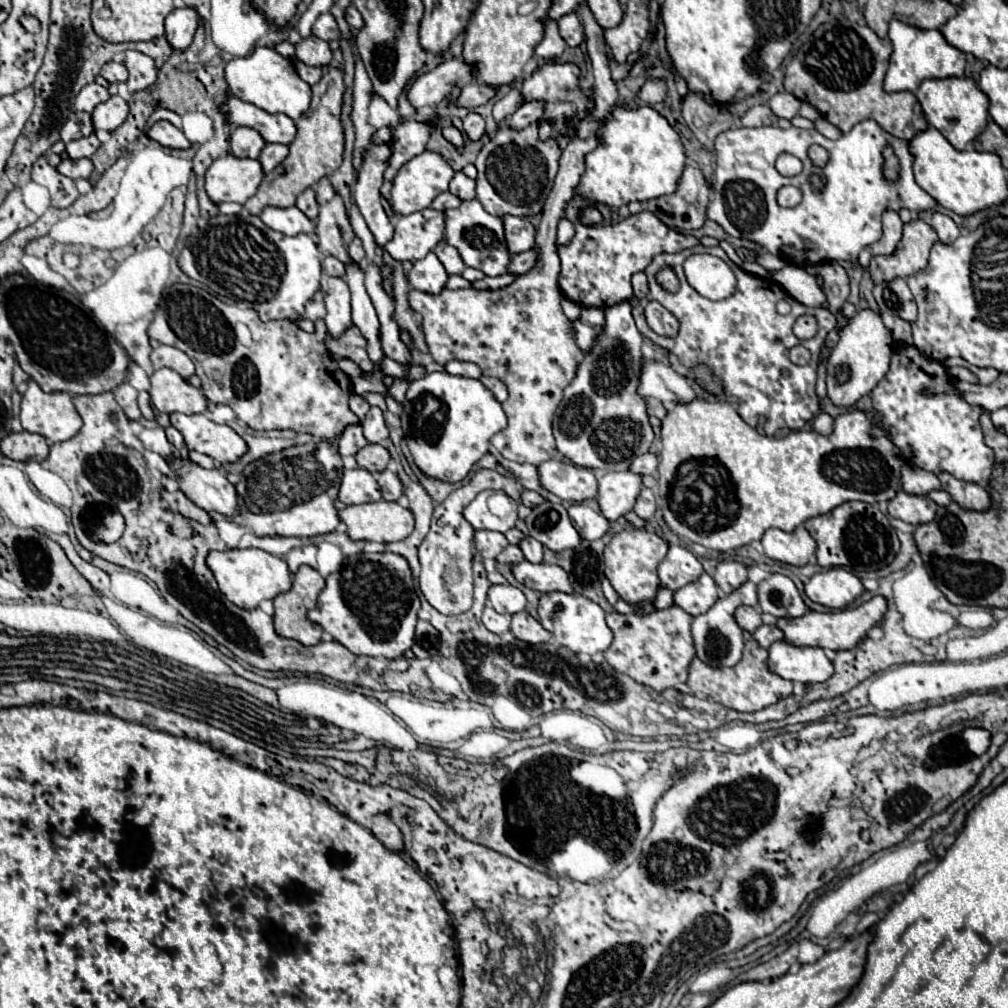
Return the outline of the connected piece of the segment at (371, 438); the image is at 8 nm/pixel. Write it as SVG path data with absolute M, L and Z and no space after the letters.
M370 408L368 410L366 418L362 420L362 430L364 430L364 438L370 444L380 444L380 442L384 442L388 438L388 428L384 424L380 408Z

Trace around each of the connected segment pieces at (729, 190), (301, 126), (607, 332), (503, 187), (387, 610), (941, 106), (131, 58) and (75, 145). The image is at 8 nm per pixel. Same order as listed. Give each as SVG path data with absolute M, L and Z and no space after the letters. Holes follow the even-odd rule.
M874 120L856 124L838 140L828 140L816 130L802 130L796 126L790 126L788 130L774 126L726 130L716 138L714 192L710 196L706 218L720 224L726 234L752 240L766 252L784 256L794 266L804 268L808 264L830 260L854 262L862 248L878 242L882 236L880 218L886 208L894 212L900 212L902 208L924 212L936 206L936 200L916 184L912 166L914 154L910 154L908 142L884 132ZM810 144L820 144L830 154L824 170L826 188L820 192L814 192L808 182L810 174L816 172L806 154ZM888 144L900 164L900 176L896 182L890 182L884 176L882 152ZM784 152L794 154L804 164L804 170L794 178L780 176L774 168L776 158ZM786 184L802 190L804 198L796 208L782 208L776 202L778 190Z
M328 68L328 72L320 80L320 88L312 86L312 102L308 114L302 114L296 120L296 140L290 144L290 154L282 164L278 164L272 172L268 172L252 198L246 200L244 208L250 214L260 214L264 206L294 206L296 196L310 188L320 178L342 166L344 158L344 126L340 120L342 100L344 100L344 72L340 68Z
M620 302L604 310L606 324L592 350L578 364L576 376L566 386L554 416L554 438L558 450L578 466L600 470L628 470L632 458L650 452L654 440L648 422L646 400L638 396L638 374L642 372L644 336L630 314L632 306Z
M538 124L516 132L510 128L500 128L496 136L484 144L476 158L478 178L476 194L486 212L494 216L534 216L542 210L544 200L552 188L558 170L560 148L556 140L538 140Z
M382 552L346 558L342 568L326 578L318 606L308 612L308 618L354 654L400 658L414 644L418 610L420 600L408 562L400 554Z
M970 78L924 80L916 92L916 98L922 104L928 124L936 128L956 150L966 150L968 144L986 128L988 98Z
M126 50L124 52L126 58L124 58L124 66L128 68L130 72L130 78L128 78L128 88L130 92L136 92L136 90L144 90L148 86L152 86L156 82L156 66L154 66L154 60L142 52L136 52L136 50Z
M90 134L86 138L80 138L80 140L72 140L66 144L66 154L72 158L72 160L78 160L78 158L90 158L100 146L100 140L96 138L96 134Z

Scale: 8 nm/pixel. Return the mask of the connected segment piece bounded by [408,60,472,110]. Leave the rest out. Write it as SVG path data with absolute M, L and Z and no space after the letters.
M450 60L438 64L434 70L418 76L410 90L408 90L408 102L420 110L426 106L440 104L454 86L460 86L462 82L472 80L470 66L466 62Z

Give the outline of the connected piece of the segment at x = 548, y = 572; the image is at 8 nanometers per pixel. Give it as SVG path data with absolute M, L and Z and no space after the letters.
M520 562L512 568L514 576L518 582L526 584L528 588L534 588L538 592L566 592L572 594L574 588L570 586L568 574L566 570L562 570L560 566L552 566L552 564L530 564L530 562Z

